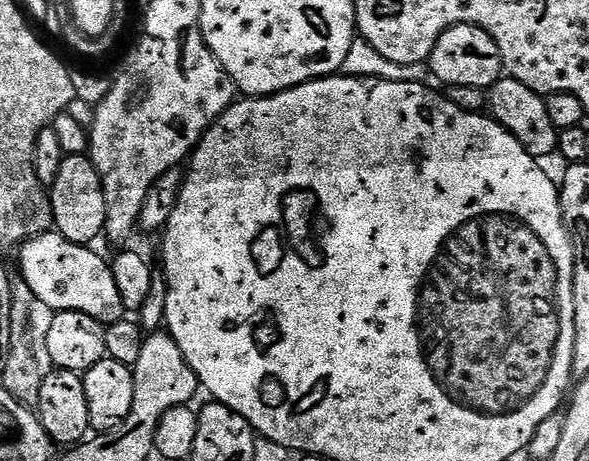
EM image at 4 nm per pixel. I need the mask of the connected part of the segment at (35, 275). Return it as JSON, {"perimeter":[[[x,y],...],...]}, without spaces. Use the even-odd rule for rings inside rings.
{"perimeter":[[[56,231],[41,233],[20,246],[21,269],[19,276],[27,283],[33,292],[34,302],[38,306],[46,305],[53,313],[82,313],[91,319],[101,322],[102,326],[110,325],[116,321],[124,321],[127,310],[123,299],[119,296],[119,287],[115,284],[112,264],[104,261],[89,245],[71,243],[63,239],[63,235]]]}

